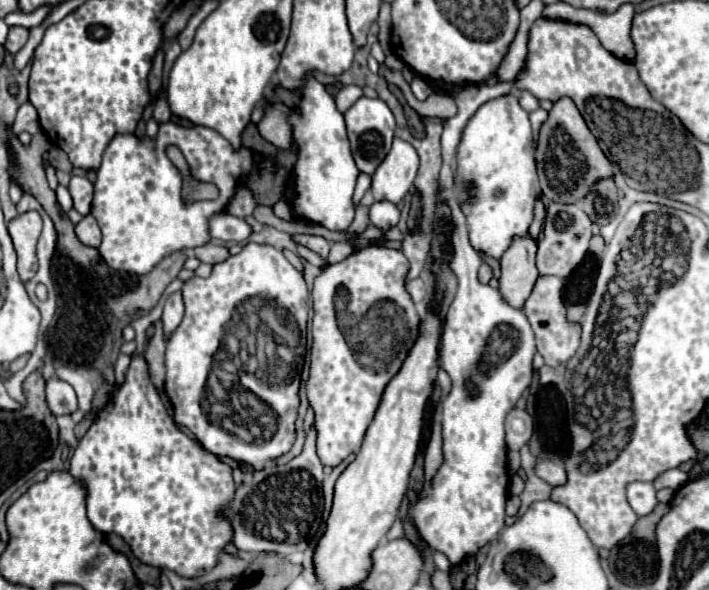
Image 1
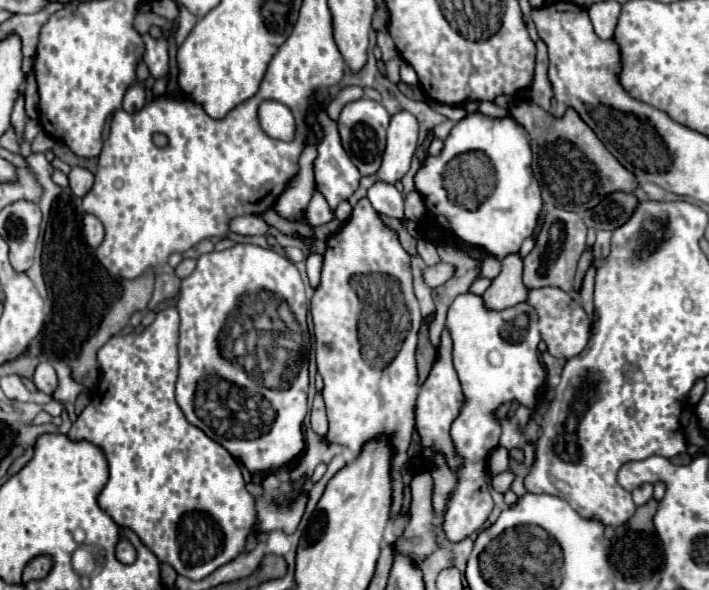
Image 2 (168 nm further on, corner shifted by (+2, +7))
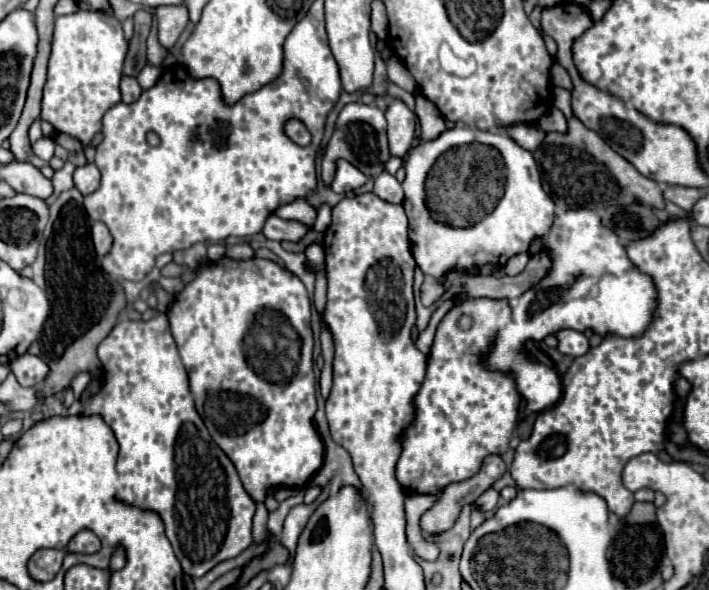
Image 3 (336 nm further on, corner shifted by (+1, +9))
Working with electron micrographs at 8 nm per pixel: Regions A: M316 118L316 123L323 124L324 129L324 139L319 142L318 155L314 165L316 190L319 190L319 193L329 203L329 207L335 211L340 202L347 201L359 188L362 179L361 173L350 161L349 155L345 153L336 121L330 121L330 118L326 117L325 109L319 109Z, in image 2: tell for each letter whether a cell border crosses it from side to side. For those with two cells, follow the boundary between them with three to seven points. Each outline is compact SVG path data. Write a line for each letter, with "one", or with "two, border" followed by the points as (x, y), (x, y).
A: one

